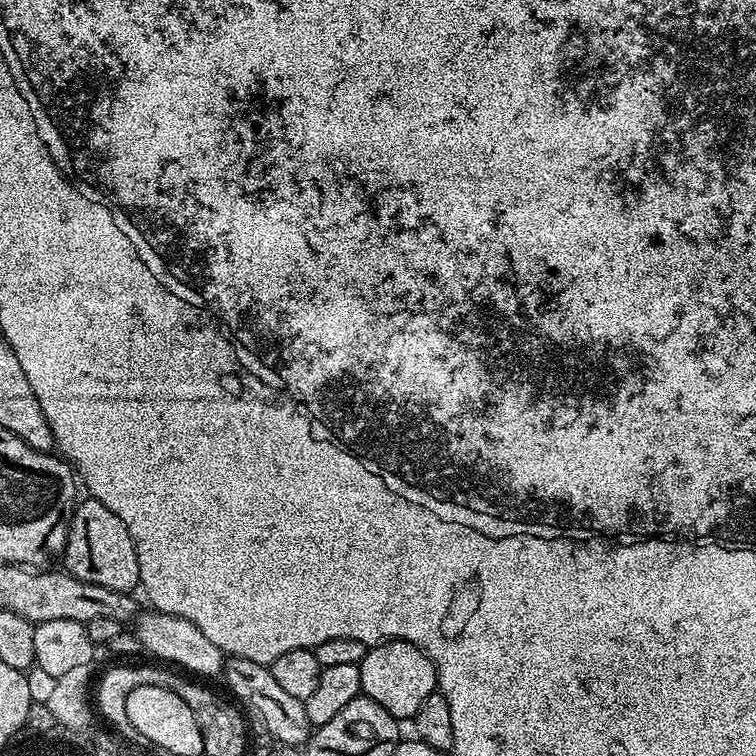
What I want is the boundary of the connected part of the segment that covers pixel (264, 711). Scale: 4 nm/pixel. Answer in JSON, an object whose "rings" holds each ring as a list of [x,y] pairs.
{"rings":[[[233,656],[225,659],[222,676],[223,679],[228,679],[228,688],[233,692],[231,695],[249,713],[252,711],[264,723],[264,728],[273,736],[273,741],[295,746],[307,745],[308,737],[312,735],[314,726],[306,714],[304,701],[292,697],[286,690],[282,690],[282,686],[278,686],[278,681],[275,680],[269,665],[250,662],[250,658]]]}

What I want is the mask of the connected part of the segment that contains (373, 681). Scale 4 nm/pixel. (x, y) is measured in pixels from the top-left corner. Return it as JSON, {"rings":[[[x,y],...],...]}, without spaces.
{"rings":[[[386,640],[382,644],[371,645],[359,666],[361,693],[378,702],[378,706],[398,722],[411,721],[418,714],[422,702],[437,691],[436,667],[431,658],[405,640]]]}

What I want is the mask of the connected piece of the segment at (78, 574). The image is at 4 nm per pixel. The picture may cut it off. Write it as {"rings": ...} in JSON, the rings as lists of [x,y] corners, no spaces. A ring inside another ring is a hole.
{"rings":[[[91,498],[81,499],[68,521],[62,564],[69,576],[82,582],[94,582],[94,586],[106,586],[106,590],[132,592],[140,582],[138,554],[130,530],[126,530],[122,518],[118,518],[114,510],[106,510],[102,502]]]}

